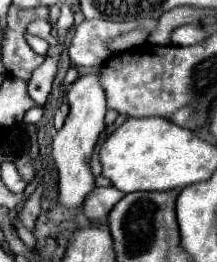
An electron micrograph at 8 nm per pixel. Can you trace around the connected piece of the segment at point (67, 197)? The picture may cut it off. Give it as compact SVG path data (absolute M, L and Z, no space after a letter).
M98 73L82 75L72 83L68 91L68 105L70 105L70 113L62 129L54 137L52 157L58 167L58 189L60 189L58 201L70 209L80 211L84 197L94 189L94 175L90 171L90 155L98 141L98 135L104 129L104 115L106 115L106 97L104 97L104 89L100 85Z

